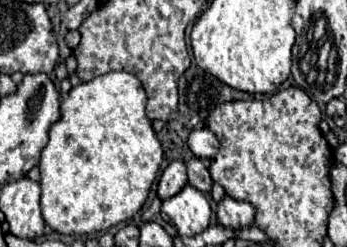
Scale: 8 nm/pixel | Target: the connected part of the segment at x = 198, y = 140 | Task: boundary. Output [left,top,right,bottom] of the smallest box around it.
[187,127,219,159]

